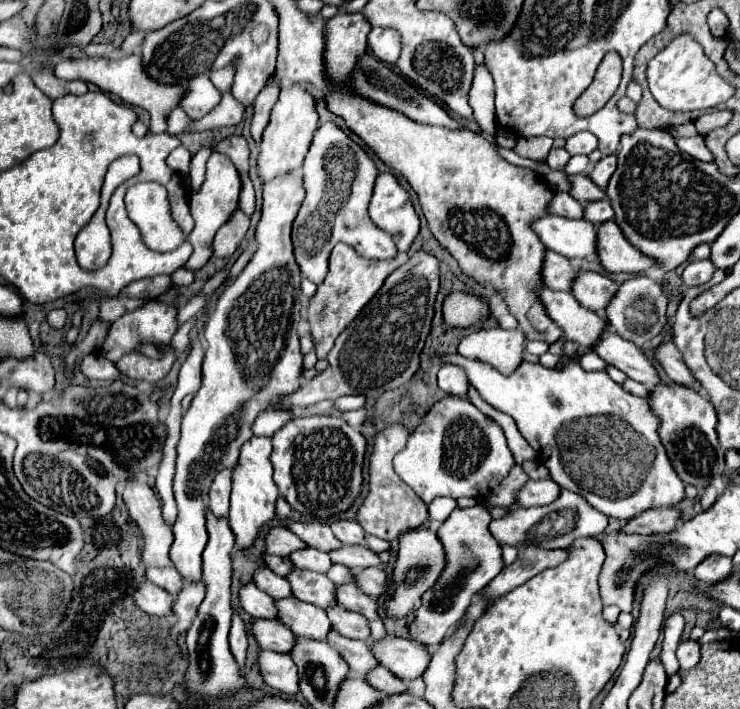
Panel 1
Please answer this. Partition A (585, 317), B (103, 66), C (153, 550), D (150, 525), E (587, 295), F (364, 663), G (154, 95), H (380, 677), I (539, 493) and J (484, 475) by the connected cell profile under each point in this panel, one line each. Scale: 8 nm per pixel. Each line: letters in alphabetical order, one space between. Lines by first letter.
A
B G
C D
E
F
H
I
J

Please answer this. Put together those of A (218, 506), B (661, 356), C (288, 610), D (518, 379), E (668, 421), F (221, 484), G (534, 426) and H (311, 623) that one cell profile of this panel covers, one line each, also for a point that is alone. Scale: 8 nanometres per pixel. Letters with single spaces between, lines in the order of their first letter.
A F
B
C H
D G
E

